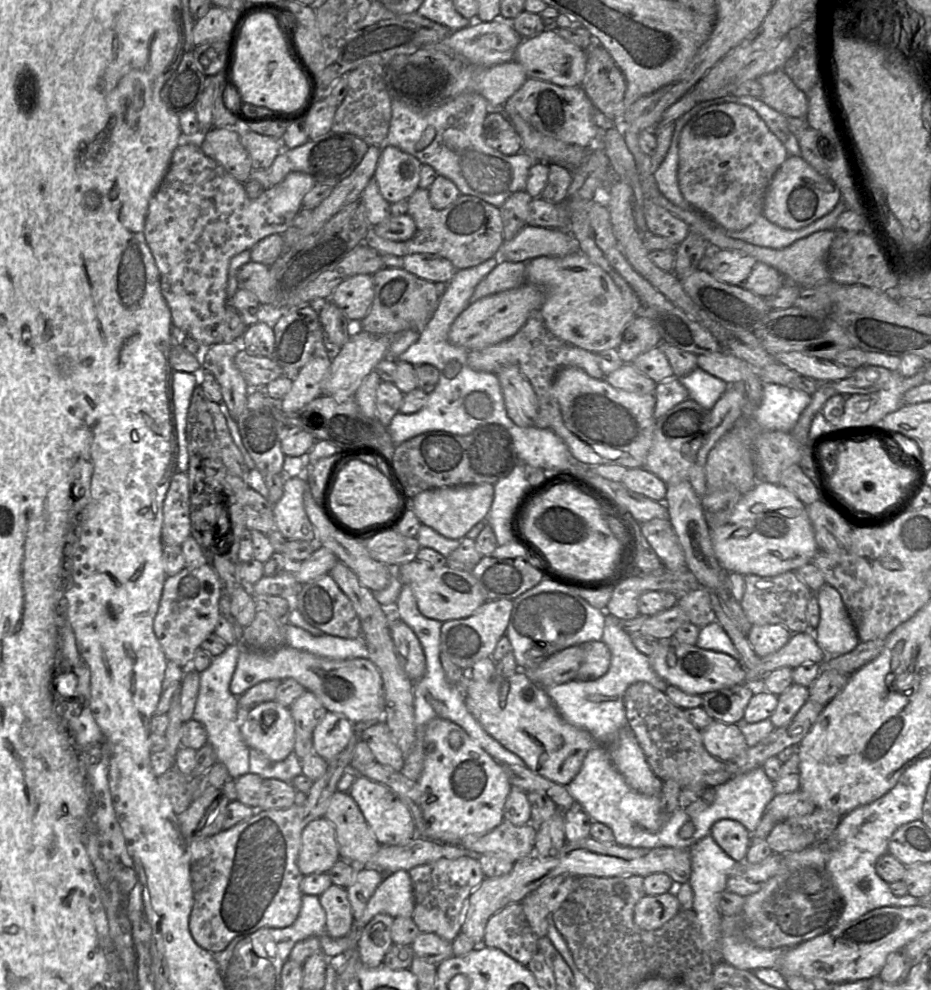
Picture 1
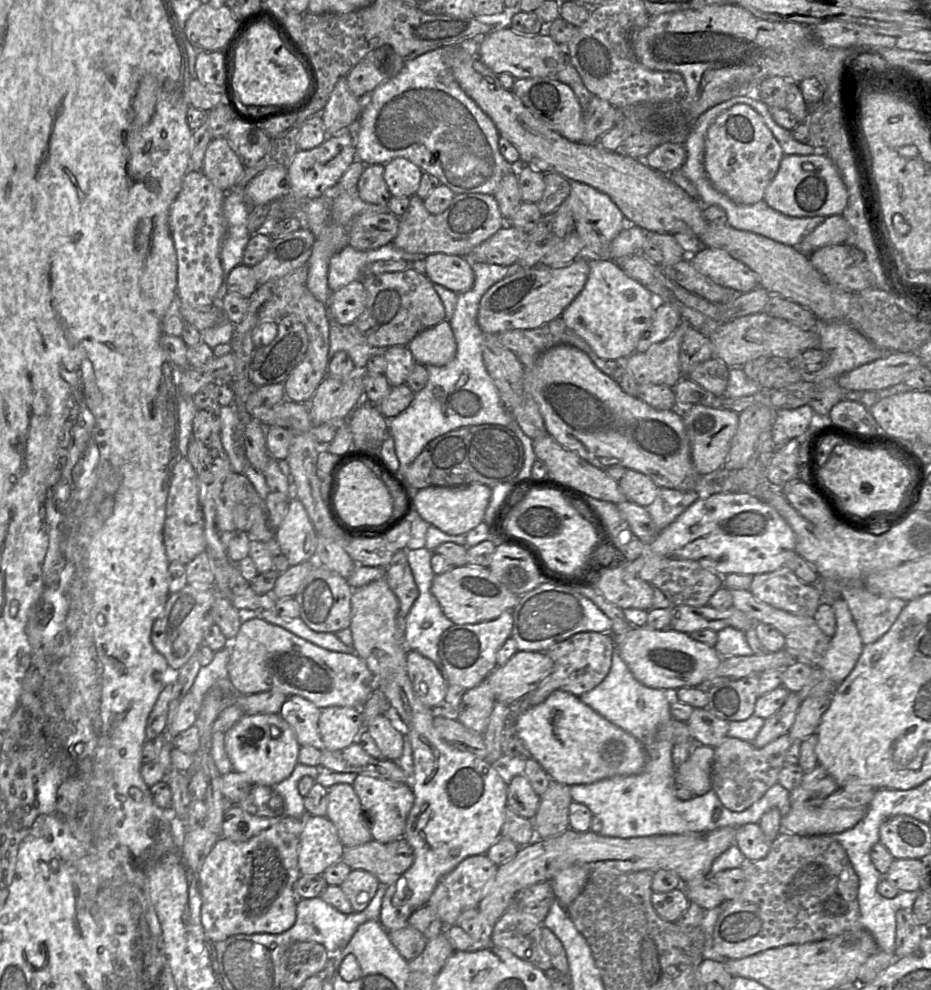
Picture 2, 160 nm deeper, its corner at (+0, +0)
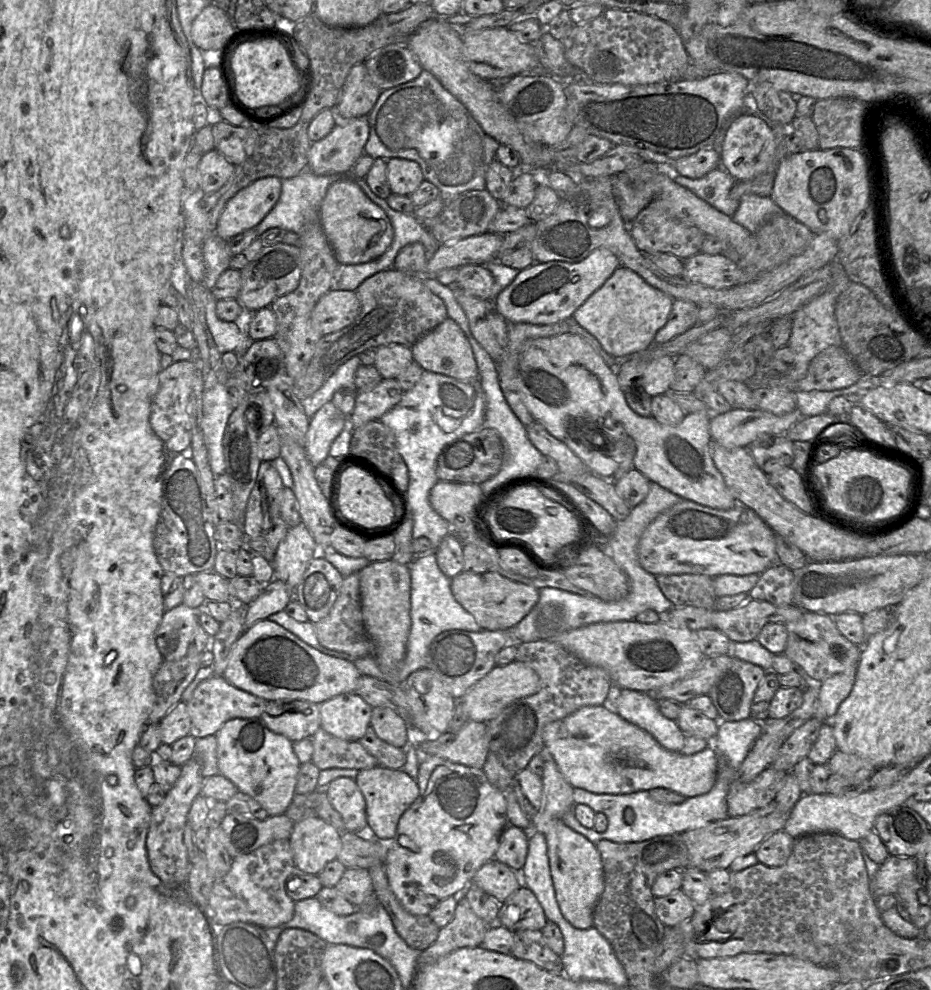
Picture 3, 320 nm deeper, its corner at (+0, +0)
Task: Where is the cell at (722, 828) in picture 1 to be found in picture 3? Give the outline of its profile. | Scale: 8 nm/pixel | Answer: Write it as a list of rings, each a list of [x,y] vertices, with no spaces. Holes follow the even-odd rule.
[[[784,830],[778,831],[766,838],[754,851],[758,862],[769,867],[779,867],[789,858],[795,838]]]

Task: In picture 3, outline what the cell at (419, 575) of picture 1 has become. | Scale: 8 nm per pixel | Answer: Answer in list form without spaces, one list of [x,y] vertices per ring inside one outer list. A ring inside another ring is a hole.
[[[461,572],[451,579],[455,600],[473,617],[483,630],[512,631],[539,600],[539,589],[517,583],[497,572],[474,574]]]

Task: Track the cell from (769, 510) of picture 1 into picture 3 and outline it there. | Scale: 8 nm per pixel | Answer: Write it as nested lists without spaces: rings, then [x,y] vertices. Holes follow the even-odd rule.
[[[683,500],[680,503],[674,505],[670,509],[661,513],[643,532],[637,547],[637,555],[640,565],[650,574],[657,575],[675,575],[675,574],[701,574],[712,578],[730,574],[730,575],[760,575],[772,564],[777,562],[776,554],[776,534],[775,532],[750,508],[747,508],[741,504],[737,504],[735,507],[729,510],[719,510],[700,505],[693,501]]]

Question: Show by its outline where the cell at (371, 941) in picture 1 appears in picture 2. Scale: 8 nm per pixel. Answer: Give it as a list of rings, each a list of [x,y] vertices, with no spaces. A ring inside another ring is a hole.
[[[386,578],[373,581],[353,589],[351,597],[350,631],[353,649],[379,680],[379,686],[387,697],[393,716],[401,719],[408,728],[412,747],[414,773],[410,785],[414,803],[408,814],[403,838],[414,850],[414,862],[395,882],[384,886],[379,923],[387,931],[401,929],[408,918],[427,902],[442,877],[451,872],[464,859],[485,855],[501,837],[507,806],[508,778],[500,770],[499,764],[489,764],[475,755],[460,751],[447,744],[433,725],[434,711],[417,698],[407,673],[407,646],[405,640],[406,617],[398,616],[399,601],[390,589]]]

